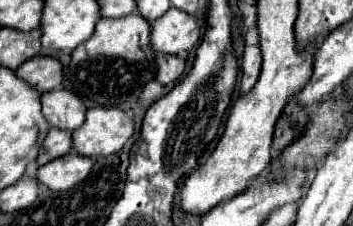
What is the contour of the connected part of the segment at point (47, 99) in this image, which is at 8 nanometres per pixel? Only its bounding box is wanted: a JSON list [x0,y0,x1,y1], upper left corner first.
[41,89,87,131]

